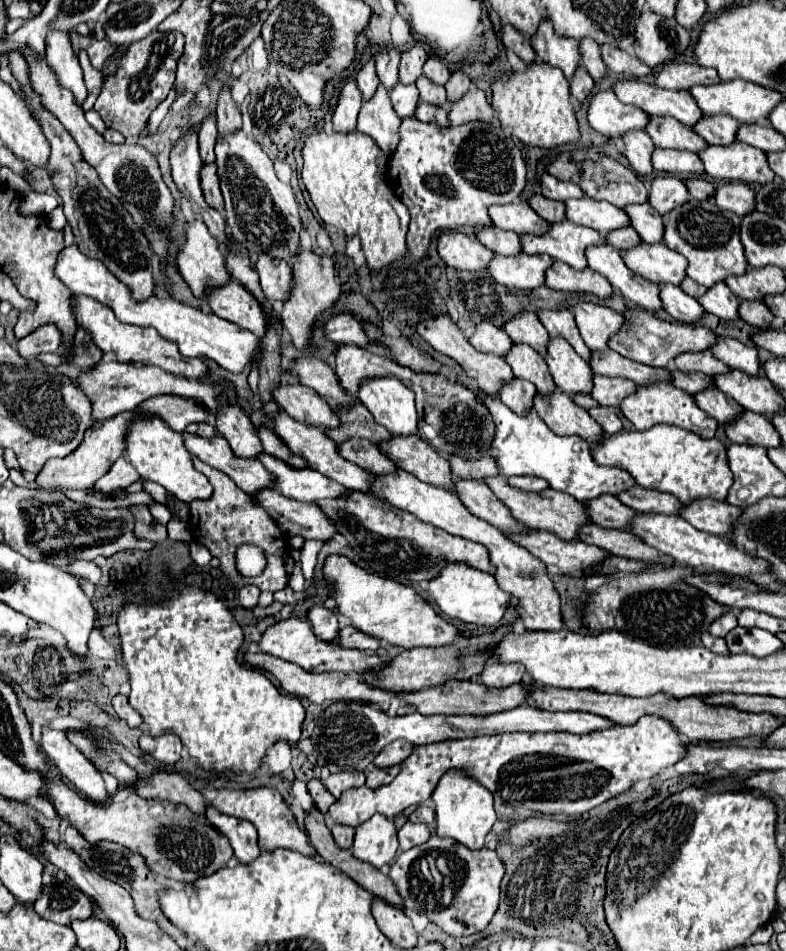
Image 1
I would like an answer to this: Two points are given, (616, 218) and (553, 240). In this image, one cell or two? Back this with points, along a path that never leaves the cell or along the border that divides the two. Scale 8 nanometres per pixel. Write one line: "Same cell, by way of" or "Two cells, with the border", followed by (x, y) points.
Two cells, with the border (566, 219), (569, 219), (571, 222), (574, 222), (575, 224), (580, 224), (581, 226), (592, 228), (593, 230), (596, 230), (599, 234), (605, 236)

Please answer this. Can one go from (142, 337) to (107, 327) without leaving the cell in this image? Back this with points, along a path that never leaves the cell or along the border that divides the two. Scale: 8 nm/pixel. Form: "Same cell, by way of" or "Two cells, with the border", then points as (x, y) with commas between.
Same cell, by way of (122, 339)

